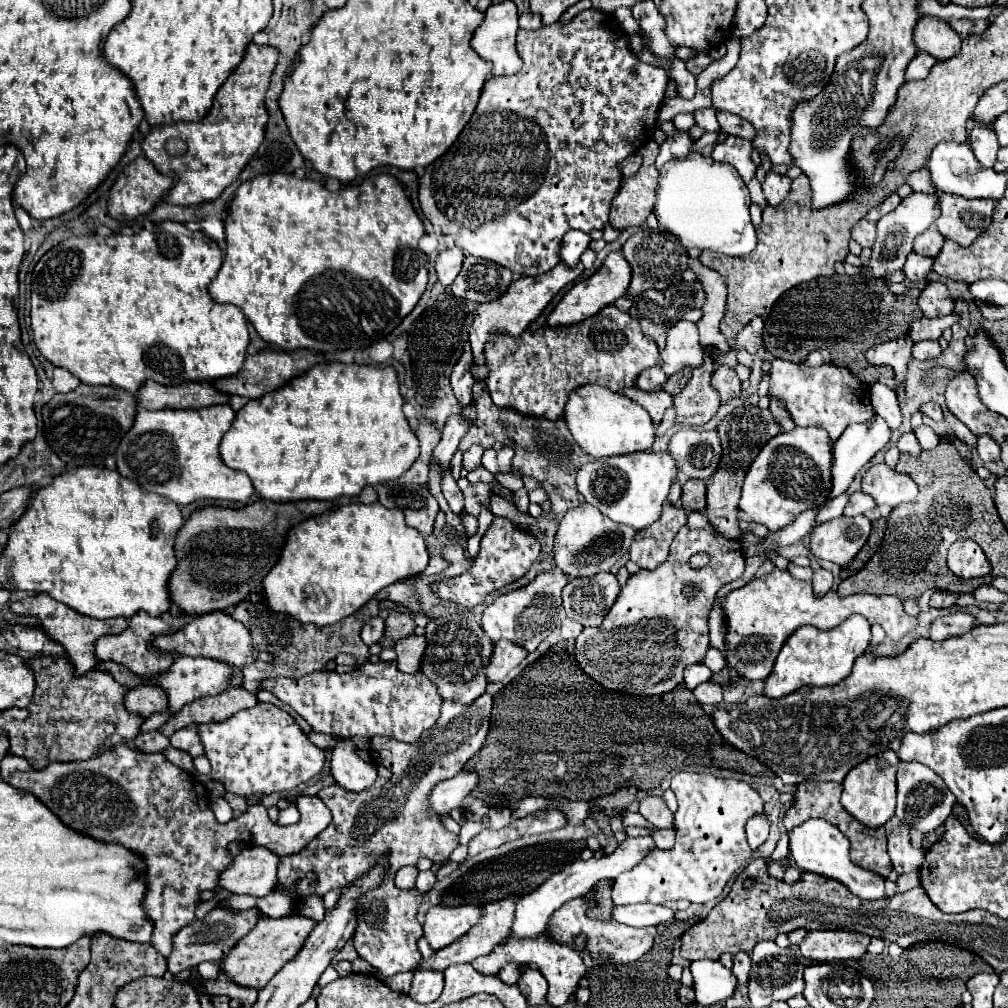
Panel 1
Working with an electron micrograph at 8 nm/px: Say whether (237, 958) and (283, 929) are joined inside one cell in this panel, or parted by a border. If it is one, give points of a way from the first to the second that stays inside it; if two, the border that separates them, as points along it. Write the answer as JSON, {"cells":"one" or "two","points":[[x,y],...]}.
{"cells":"one","points":[[248,952],[263,947],[281,929]]}

